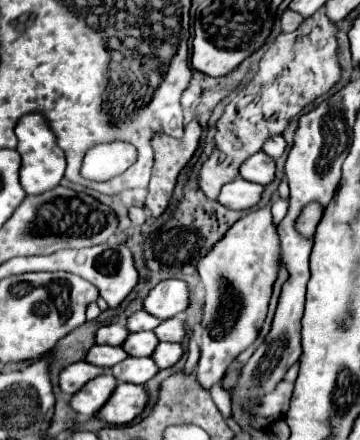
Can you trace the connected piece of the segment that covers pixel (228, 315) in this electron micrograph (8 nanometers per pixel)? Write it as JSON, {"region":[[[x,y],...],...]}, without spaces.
{"region":[[[278,191],[272,195],[270,203],[258,211],[252,211],[238,219],[200,261],[198,273],[206,289],[202,335],[200,335],[200,361],[196,377],[210,389],[222,379],[230,363],[258,337],[262,323],[266,319],[268,303],[272,297],[274,281],[278,279],[278,269],[284,265],[280,257],[280,237],[276,225],[272,223],[270,207],[278,199]]]}

